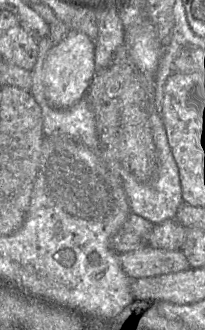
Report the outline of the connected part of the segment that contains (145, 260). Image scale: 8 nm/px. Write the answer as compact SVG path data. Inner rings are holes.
M145 244L117 254L123 271L133 280L189 268L189 262L183 250L182 252L165 250Z

